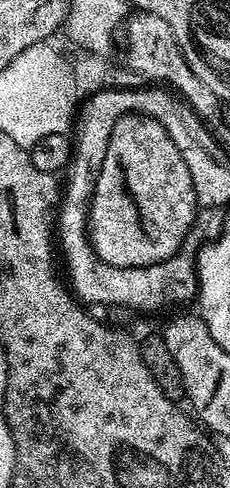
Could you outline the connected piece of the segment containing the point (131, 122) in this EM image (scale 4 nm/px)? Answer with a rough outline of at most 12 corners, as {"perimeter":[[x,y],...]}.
{"perimeter":[[127,113],[88,211],[104,261],[168,261],[194,183],[176,138]]}

